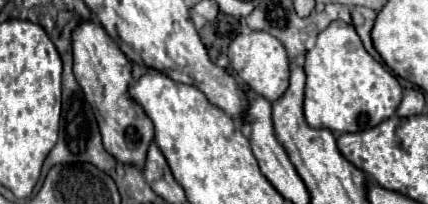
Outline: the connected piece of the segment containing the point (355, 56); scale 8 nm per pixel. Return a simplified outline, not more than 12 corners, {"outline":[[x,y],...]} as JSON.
{"outline":[[333,21],[305,55],[309,127],[389,119],[399,81]]}

